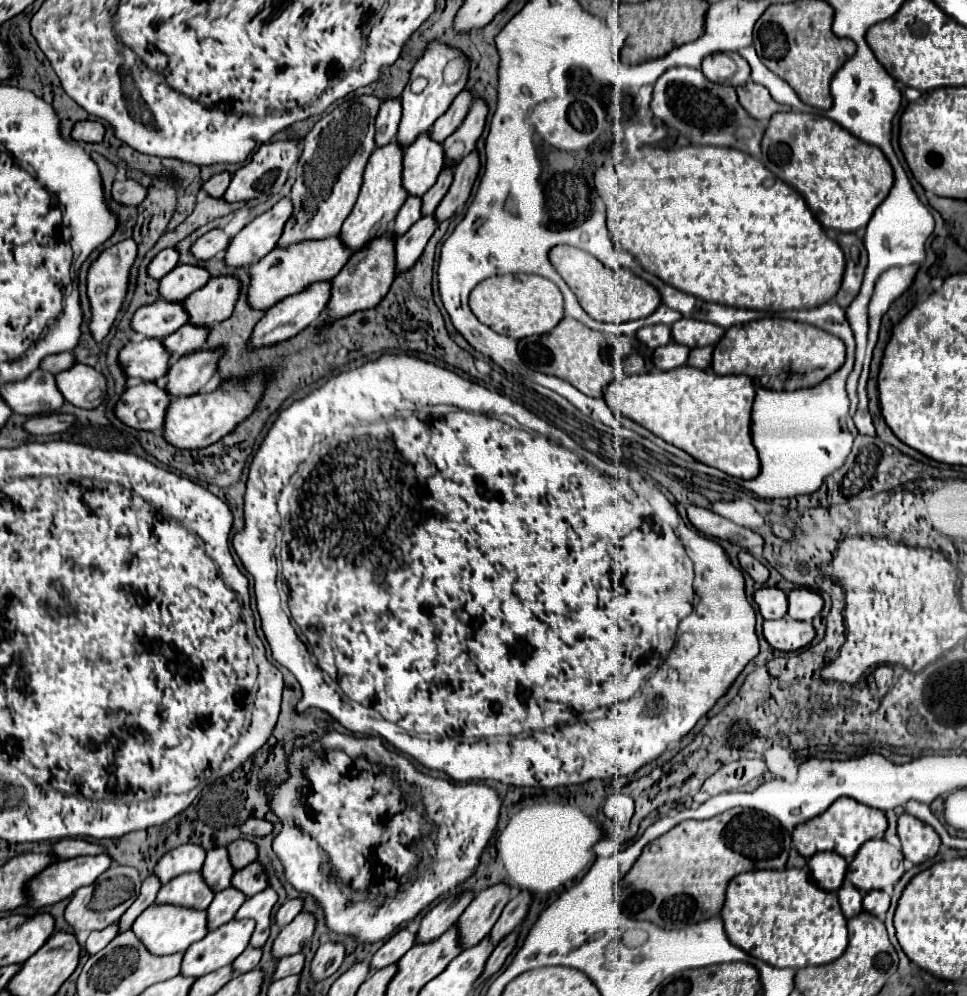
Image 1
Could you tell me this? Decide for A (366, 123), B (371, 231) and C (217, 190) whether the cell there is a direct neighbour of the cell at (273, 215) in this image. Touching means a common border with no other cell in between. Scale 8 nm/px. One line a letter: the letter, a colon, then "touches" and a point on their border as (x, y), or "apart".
A: touches (285, 221)
B: apart
C: apart

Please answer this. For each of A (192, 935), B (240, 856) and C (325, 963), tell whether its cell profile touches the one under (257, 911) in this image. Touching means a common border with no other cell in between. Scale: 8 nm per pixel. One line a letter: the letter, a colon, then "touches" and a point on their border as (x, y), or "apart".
A: apart
B: apart
C: apart

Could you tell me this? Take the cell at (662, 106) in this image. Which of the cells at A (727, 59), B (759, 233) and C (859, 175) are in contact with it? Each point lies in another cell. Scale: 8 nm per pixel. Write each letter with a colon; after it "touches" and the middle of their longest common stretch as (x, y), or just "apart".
A: touches (715, 81)
B: touches (727, 147)
C: touches (760, 147)

